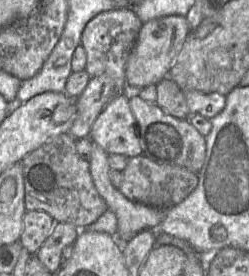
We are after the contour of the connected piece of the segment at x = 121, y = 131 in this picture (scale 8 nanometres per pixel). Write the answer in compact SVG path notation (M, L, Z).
M114 95L110 99L92 123L89 138L107 154L121 154L128 158L142 154L137 122L125 95Z

